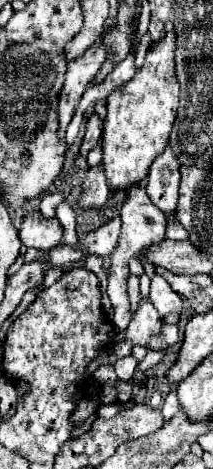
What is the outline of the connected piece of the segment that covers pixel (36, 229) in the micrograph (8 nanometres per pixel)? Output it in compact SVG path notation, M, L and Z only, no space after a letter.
M30 211L22 219L20 239L24 247L36 247L48 251L60 243L62 225L58 219L44 219L38 211Z

